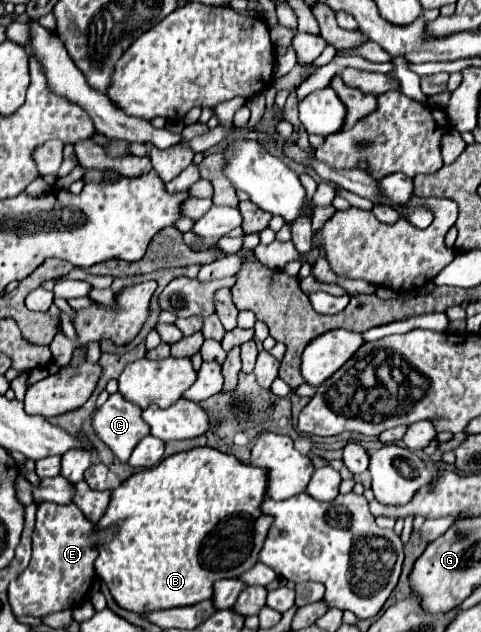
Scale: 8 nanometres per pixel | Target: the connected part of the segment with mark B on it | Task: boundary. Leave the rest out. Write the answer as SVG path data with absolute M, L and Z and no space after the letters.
M192 448L188 452L180 452L176 456L168 456L164 458L158 466L150 468L150 470L142 470L134 476L130 476L126 482L122 482L116 490L112 490L112 500L110 506L106 510L106 514L98 520L100 528L108 528L112 524L118 524L118 532L110 542L104 542L98 546L100 556L96 558L96 574L108 584L114 600L132 612L154 612L154 610L166 610L166 608L148 608L148 606L190 606L190 604L198 604L202 600L210 600L212 598L212 588L216 580L222 578L230 578L230 576L240 576L246 570L250 570L256 562L258 562L258 554L264 546L264 538L268 536L268 530L272 526L272 518L268 518L268 514L264 514L260 510L260 502L266 498L266 490L268 490L268 472L264 468L252 466L252 464L244 464L238 458L234 458L232 454L224 454L216 448Z

